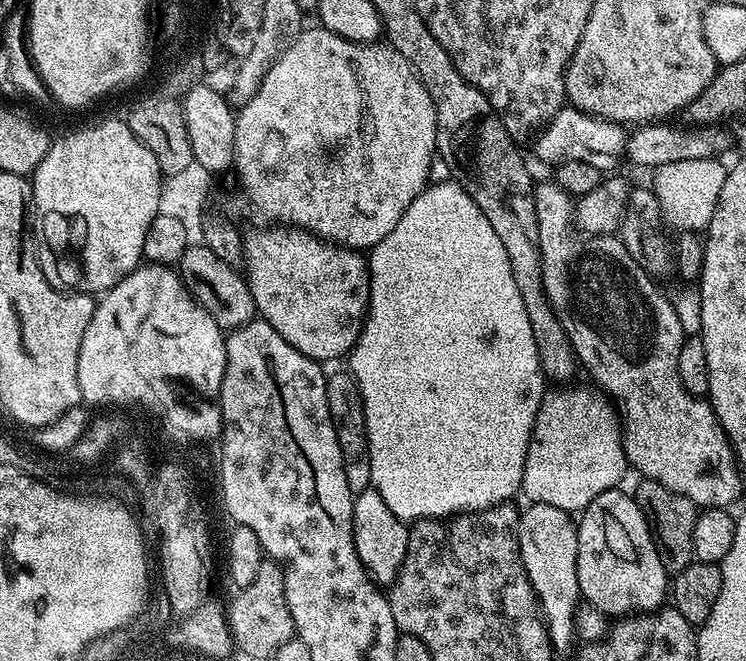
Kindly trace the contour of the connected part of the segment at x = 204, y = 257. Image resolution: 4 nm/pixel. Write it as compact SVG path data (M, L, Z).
M203 242L189 243L180 259L178 271L184 285L188 287L188 293L208 311L221 328L241 328L257 315L256 303L241 269L233 261L218 258L218 254L214 254L214 250L207 248Z

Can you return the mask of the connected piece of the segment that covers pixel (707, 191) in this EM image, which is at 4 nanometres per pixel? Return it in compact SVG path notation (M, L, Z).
M707 156L706 158L690 158L686 162L670 162L655 169L650 188L656 193L657 200L663 208L663 219L668 220L677 230L698 226L707 229L714 218L714 210L718 206L718 194L722 194L722 186L728 177L728 168L723 159Z

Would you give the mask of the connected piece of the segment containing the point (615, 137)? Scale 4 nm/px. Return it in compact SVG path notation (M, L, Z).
M565 106L552 116L537 133L536 152L540 159L558 164L562 161L582 161L603 172L614 169L625 150L628 134L616 121L591 116L571 106Z

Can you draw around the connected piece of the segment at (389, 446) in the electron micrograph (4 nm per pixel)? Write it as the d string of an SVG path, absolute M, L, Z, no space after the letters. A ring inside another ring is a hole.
M432 182L422 194L418 194L418 198L414 198L414 202L410 202L410 206L406 206L406 214L398 218L398 226L394 226L394 230L390 230L390 234L386 234L382 242L374 245L366 259L368 273L372 276L368 315L364 318L364 328L346 363L362 394L371 487L382 494L386 506L390 506L396 517L405 522L447 518L461 512L480 512L483 508L493 508L496 504L511 501L512 495L521 491L520 483L532 441L532 427L546 391L546 377L540 368L538 346L534 346L530 318L526 316L526 306L522 302L522 294L518 292L518 282L514 282L514 268L506 254L502 238L498 238L494 226L490 226L490 222L486 220L486 214L482 214L474 198L470 198L462 185L455 182Z

